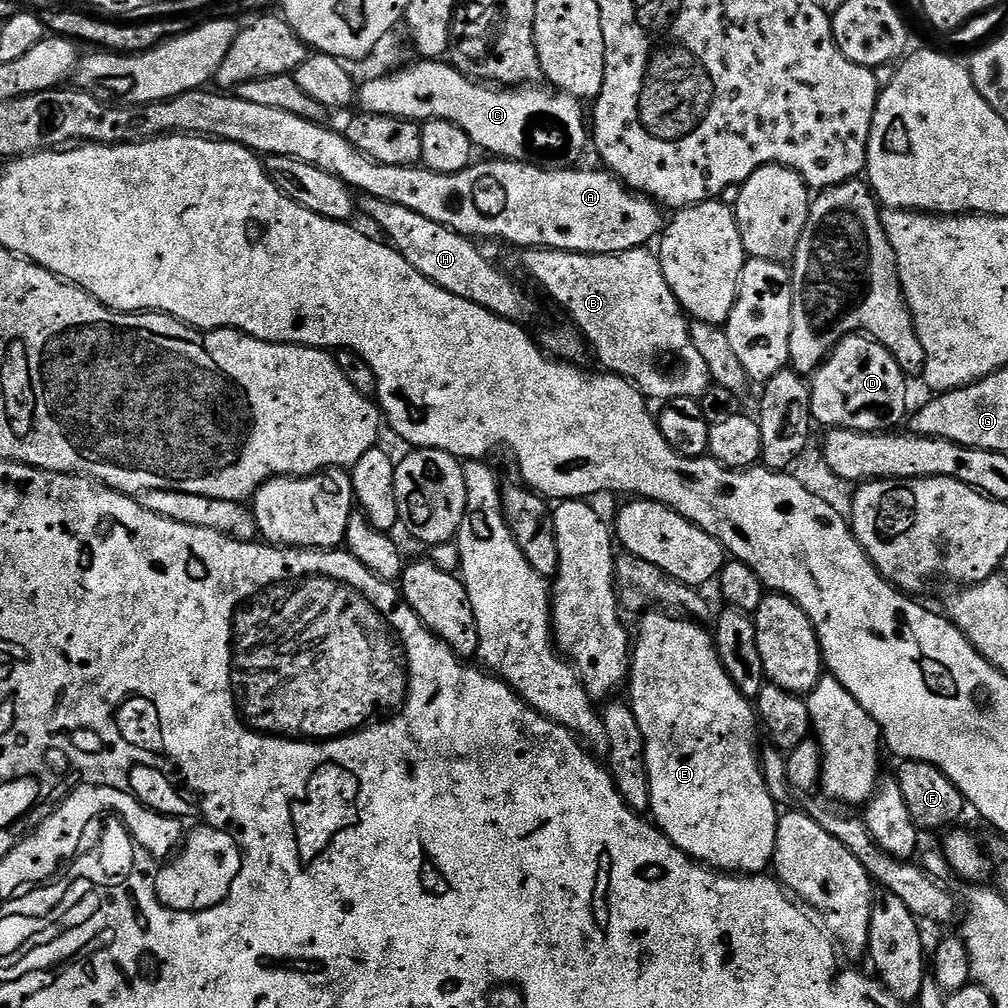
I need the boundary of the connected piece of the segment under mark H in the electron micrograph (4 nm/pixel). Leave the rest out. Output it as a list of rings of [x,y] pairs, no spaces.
[[[365,192],[359,193],[355,202],[357,209],[361,213],[364,211],[385,232],[383,235],[402,254],[402,258],[406,258],[406,262],[410,262],[410,266],[414,266],[418,274],[422,274],[442,290],[458,298],[466,298],[466,302],[474,302],[504,320],[525,322],[524,320],[531,318],[532,304],[524,297],[523,290],[502,269],[495,268],[472,245],[475,243],[469,237],[438,222],[430,222],[430,218],[422,218],[422,214],[414,214],[414,210],[406,210],[406,206],[382,202],[382,198],[374,198]]]

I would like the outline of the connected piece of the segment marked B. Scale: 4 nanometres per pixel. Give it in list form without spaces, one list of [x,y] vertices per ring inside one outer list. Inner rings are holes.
[[[647,247],[635,248],[634,250],[626,250],[615,256],[583,256],[577,252],[555,252],[552,248],[538,248],[528,250],[523,253],[524,268],[548,291],[548,296],[560,308],[568,311],[568,316],[584,331],[586,339],[592,343],[592,348],[596,351],[596,356],[600,359],[600,364],[605,373],[623,376],[625,380],[635,382],[640,391],[644,393],[649,401],[667,402],[674,398],[690,398],[691,400],[699,400],[705,391],[709,388],[710,381],[708,379],[708,371],[706,370],[706,362],[702,362],[702,354],[698,354],[698,350],[694,350],[694,342],[692,341],[692,330],[690,327],[689,317],[686,315],[680,303],[674,298],[674,294],[670,290],[670,286],[666,282],[666,278],[662,274],[662,266],[660,265],[660,257],[655,251],[649,250]],[[660,356],[677,356],[680,359],[680,372],[671,372],[668,368],[660,365]]]

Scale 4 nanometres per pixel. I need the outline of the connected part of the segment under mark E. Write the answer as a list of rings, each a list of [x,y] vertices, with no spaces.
[[[648,610],[639,617],[640,629],[634,632],[634,643],[630,648],[630,685],[632,684],[632,696],[630,703],[634,710],[634,718],[642,726],[644,735],[644,757],[646,758],[646,770],[650,778],[650,809],[651,819],[657,828],[663,832],[665,838],[674,842],[678,850],[682,850],[697,864],[703,864],[717,872],[729,874],[764,874],[769,871],[772,863],[772,855],[776,849],[776,822],[778,819],[778,805],[770,794],[770,790],[764,781],[762,760],[756,756],[756,724],[758,728],[758,713],[753,701],[743,696],[730,682],[730,676],[720,661],[720,655],[716,653],[716,642],[711,631],[704,629],[703,623],[681,618],[676,614],[669,614],[663,610]]]

